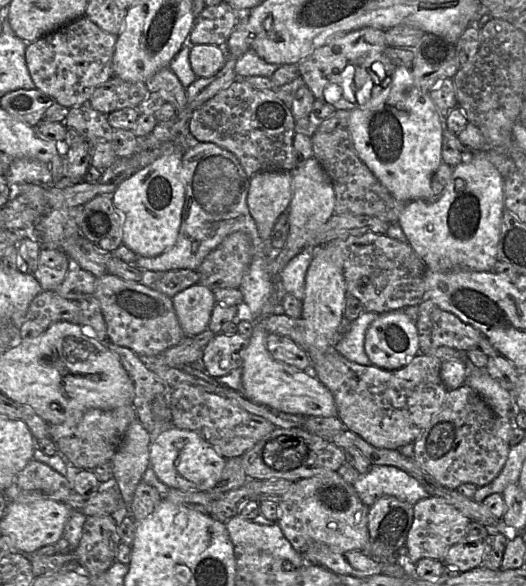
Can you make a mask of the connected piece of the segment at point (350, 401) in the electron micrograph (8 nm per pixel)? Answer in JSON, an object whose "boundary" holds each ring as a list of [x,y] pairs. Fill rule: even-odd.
{"boundary":[[[272,314],[255,322],[260,322],[267,333],[287,336],[305,350],[315,376],[332,393],[337,415],[346,429],[375,447],[399,449],[414,443],[440,410],[449,391],[441,379],[442,361],[433,355],[419,352],[409,364],[398,370],[364,366],[345,358],[335,346],[318,349],[309,344],[301,318]]]}

